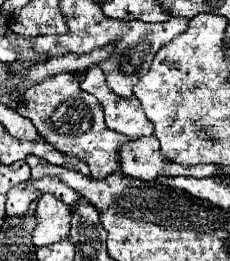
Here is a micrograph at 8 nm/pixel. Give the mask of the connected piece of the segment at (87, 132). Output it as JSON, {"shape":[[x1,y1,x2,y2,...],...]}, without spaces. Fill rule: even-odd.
{"shape":[[65,72,53,76,51,80,45,80,43,84,31,86,21,96,17,112,29,118,39,130,39,134,59,152,87,162,93,178,105,178,107,174,119,170,119,148,129,138,105,126,101,104,95,100,95,96,79,88,79,78,73,72]]}

